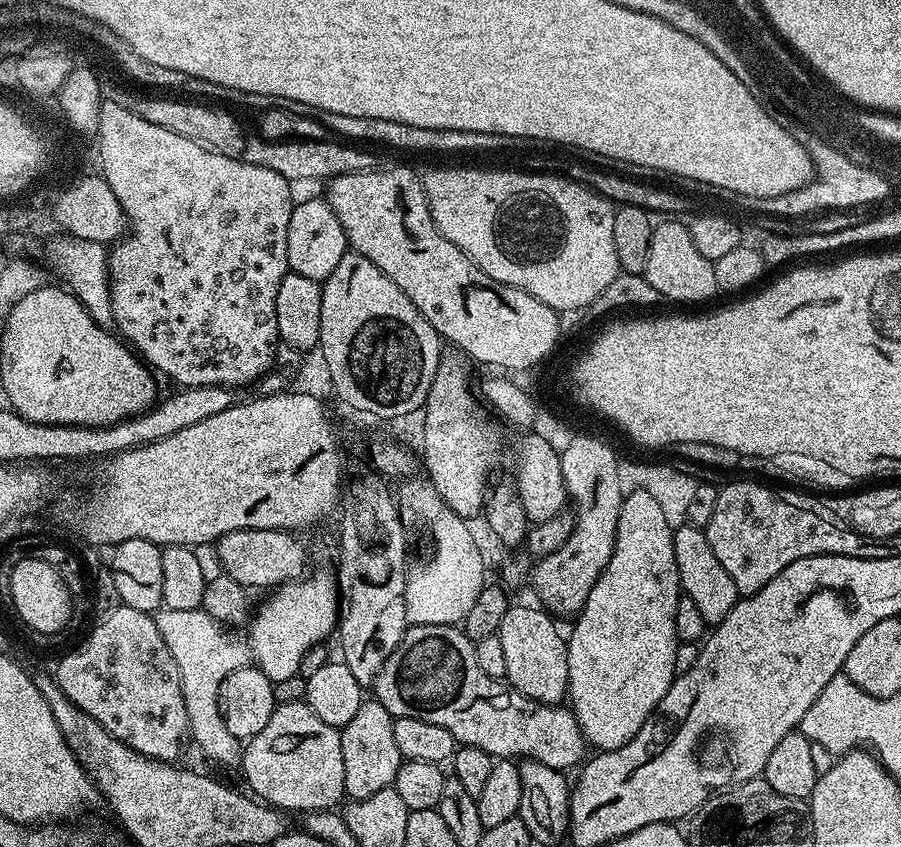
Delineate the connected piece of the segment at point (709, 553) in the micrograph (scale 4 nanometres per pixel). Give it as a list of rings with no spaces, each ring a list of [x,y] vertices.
[[[687,522],[681,523],[681,528],[677,527],[672,534],[672,545],[674,546],[674,558],[678,562],[678,574],[680,575],[680,587],[683,595],[689,596],[694,601],[694,606],[698,606],[698,614],[702,614],[705,625],[715,626],[734,610],[737,600],[741,599],[742,593],[734,586],[734,578],[726,574],[722,562],[714,558],[714,550],[710,550],[707,531],[703,527]]]

